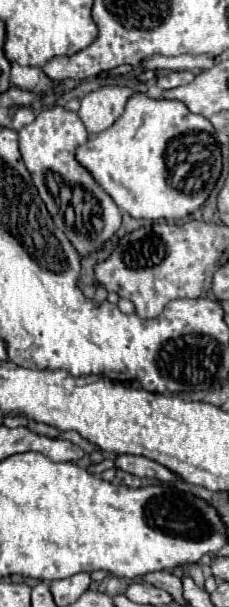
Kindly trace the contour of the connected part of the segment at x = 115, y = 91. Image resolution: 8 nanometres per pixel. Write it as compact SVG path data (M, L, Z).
M103 86L81 100L79 118L89 134L107 130L121 114L133 90L129 86Z

